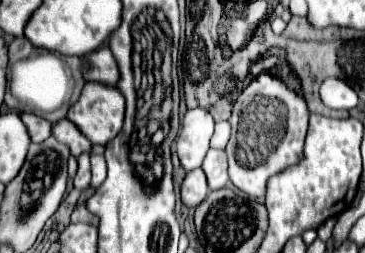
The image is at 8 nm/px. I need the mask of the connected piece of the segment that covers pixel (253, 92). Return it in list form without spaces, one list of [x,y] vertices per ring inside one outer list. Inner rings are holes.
[[[270,73],[254,77],[232,107],[232,137],[226,145],[230,181],[250,197],[264,199],[268,179],[274,173],[280,173],[286,167],[298,165],[302,161],[308,117],[310,109],[306,99],[300,93],[288,89],[284,81],[272,77]]]

